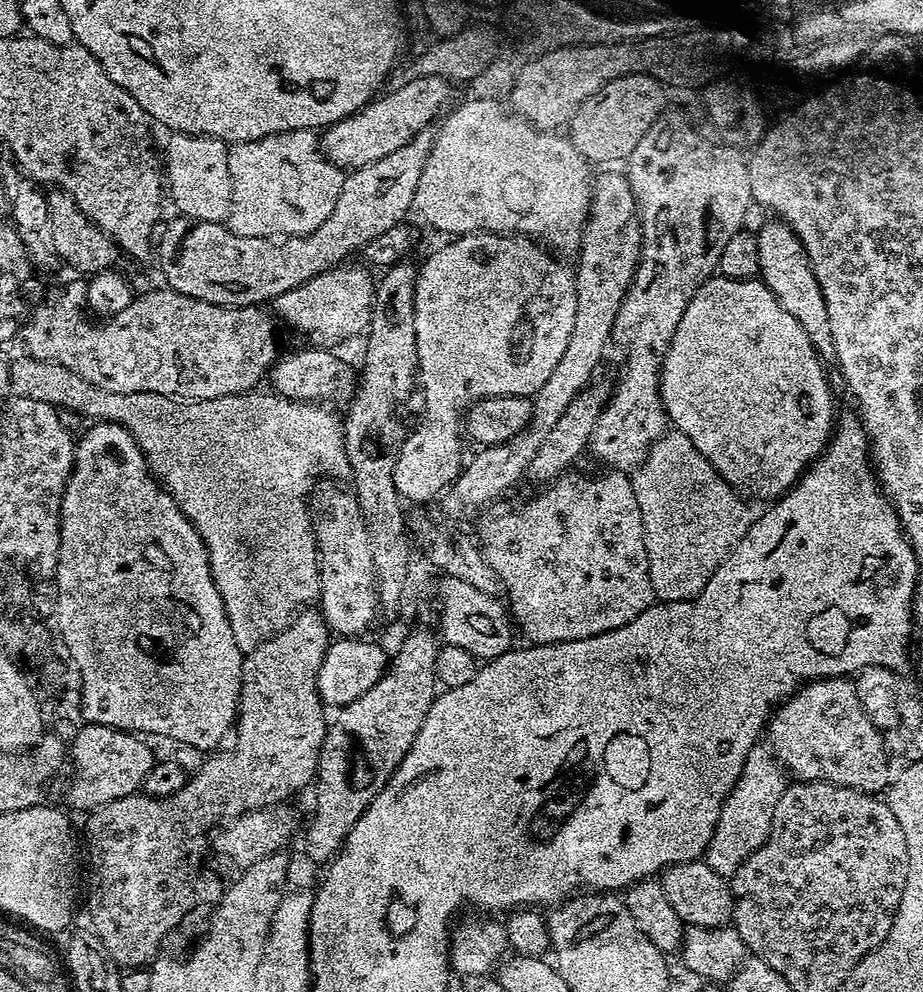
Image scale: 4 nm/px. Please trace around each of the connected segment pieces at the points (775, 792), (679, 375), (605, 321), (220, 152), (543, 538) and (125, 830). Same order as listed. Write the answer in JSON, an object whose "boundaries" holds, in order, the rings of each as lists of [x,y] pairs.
{"boundaries":[[[[757,744],[748,752],[742,774],[724,800],[715,834],[708,845],[706,862],[716,873],[725,878],[731,876],[749,855],[764,844],[772,825],[774,806],[786,787],[786,780],[781,775],[781,769],[763,745]]],[[[720,274],[700,285],[700,289],[693,294],[692,301],[686,306],[686,314],[682,314],[682,322],[678,322],[678,330],[674,330],[674,338],[670,342],[668,353],[664,355],[664,365],[660,368],[660,397],[675,427],[692,439],[694,446],[715,466],[724,481],[745,497],[757,496],[758,499],[764,500],[763,502],[772,502],[793,488],[797,480],[812,467],[834,431],[832,392],[828,389],[823,367],[825,368],[825,365],[816,355],[814,346],[806,340],[806,330],[798,326],[798,318],[782,310],[778,298],[767,288],[763,279],[728,279]]],[[[608,180],[602,181],[601,184],[599,181],[595,185],[592,212],[604,213],[601,214],[600,220],[593,219],[585,226],[584,238],[580,243],[580,265],[575,265],[574,268],[574,330],[570,330],[566,350],[562,350],[562,358],[558,358],[554,374],[546,378],[546,382],[537,390],[532,400],[532,422],[526,429],[527,435],[540,438],[555,426],[555,422],[565,413],[570,402],[597,375],[596,367],[604,356],[604,347],[609,347],[614,318],[618,318],[618,310],[626,298],[628,287],[632,285],[642,251],[635,200],[627,186],[621,187],[620,200],[616,197],[619,192],[619,186]]],[[[185,132],[169,137],[166,188],[172,191],[173,202],[189,221],[206,224],[227,221],[232,215],[232,179],[225,141],[214,136],[187,136]]],[[[604,470],[601,473],[601,476],[572,476],[572,474],[560,476],[543,490],[537,491],[540,493],[533,500],[526,501],[521,508],[508,508],[505,512],[490,517],[485,522],[480,536],[478,535],[482,557],[504,584],[504,592],[506,597],[508,596],[506,604],[510,609],[511,619],[519,631],[521,628],[529,636],[532,644],[560,644],[563,640],[581,640],[621,628],[626,626],[626,622],[638,618],[638,614],[645,612],[654,603],[646,542],[644,541],[644,527],[642,526],[642,510],[638,510],[638,498],[634,498],[632,481],[625,473],[615,470]]],[[[314,608],[301,611],[284,629],[283,632],[272,637],[271,640],[260,645],[259,648],[252,649],[244,658],[244,669],[240,675],[240,703],[236,709],[236,722],[234,725],[234,736],[236,741],[232,744],[229,752],[216,750],[203,761],[203,764],[196,772],[191,773],[185,784],[172,796],[154,797],[147,794],[133,794],[123,796],[117,800],[111,800],[108,804],[99,805],[95,809],[93,816],[84,824],[84,860],[88,863],[88,892],[93,896],[92,900],[92,921],[90,927],[96,933],[96,937],[102,942],[102,946],[108,952],[109,958],[124,970],[136,970],[141,966],[157,959],[160,947],[164,944],[164,939],[171,934],[175,928],[180,928],[185,924],[188,928],[196,928],[200,923],[211,917],[214,906],[219,904],[222,895],[222,884],[212,872],[203,872],[200,867],[204,864],[204,850],[206,854],[206,837],[223,821],[225,818],[233,818],[242,815],[244,812],[254,811],[265,808],[271,804],[283,804],[291,801],[295,792],[300,792],[304,787],[313,783],[316,774],[316,765],[320,763],[320,749],[324,746],[324,708],[320,705],[321,689],[318,685],[322,680],[322,669],[324,667],[324,655],[328,652],[330,643],[330,629],[321,613]]]]}

